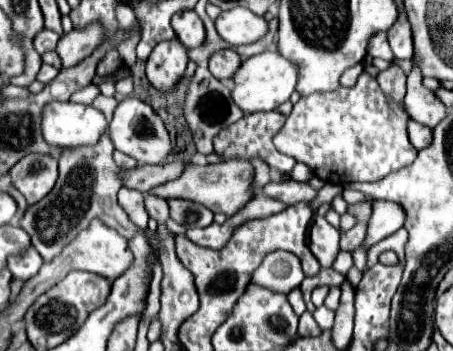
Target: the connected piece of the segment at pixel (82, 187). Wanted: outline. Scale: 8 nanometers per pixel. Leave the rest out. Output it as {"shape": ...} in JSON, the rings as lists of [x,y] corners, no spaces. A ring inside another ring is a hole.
{"shape":[[[110,139],[100,141],[94,147],[80,147],[80,149],[66,149],[60,155],[60,177],[54,189],[38,203],[30,205],[20,219],[20,227],[30,235],[32,247],[40,253],[44,261],[52,261],[62,253],[62,249],[78,237],[80,231],[88,229],[92,219],[104,221],[110,229],[116,229],[126,239],[134,237],[134,233],[142,233],[130,221],[124,209],[120,207],[116,193],[122,187],[120,179],[116,177],[118,165],[112,159],[114,145]]]}

